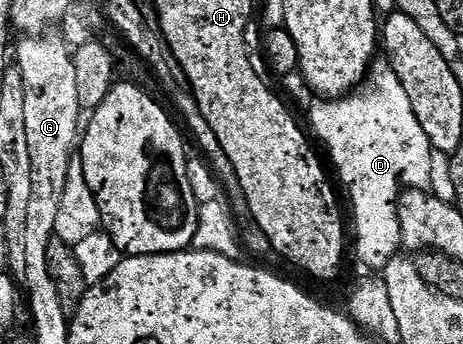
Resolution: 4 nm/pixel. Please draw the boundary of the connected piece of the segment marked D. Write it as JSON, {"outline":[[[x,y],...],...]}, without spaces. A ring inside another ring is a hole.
{"outline":[[[396,87],[392,89],[364,89],[361,93],[357,91],[349,92],[347,95],[341,95],[335,99],[317,100],[317,105],[312,109],[312,129],[320,136],[322,144],[328,148],[328,153],[332,156],[332,161],[336,164],[336,169],[340,172],[340,177],[344,180],[344,185],[348,188],[348,193],[352,196],[352,217],[356,220],[356,253],[360,256],[360,261],[364,265],[369,265],[369,270],[380,271],[388,264],[389,260],[401,252],[402,249],[402,213],[398,208],[397,201],[401,196],[402,188],[405,190],[413,189],[427,190],[431,186],[431,159],[434,154],[430,139],[426,135],[426,131],[422,131],[422,123],[418,123],[418,115],[414,115],[414,111],[410,107],[410,99],[404,93],[403,89]]]}

